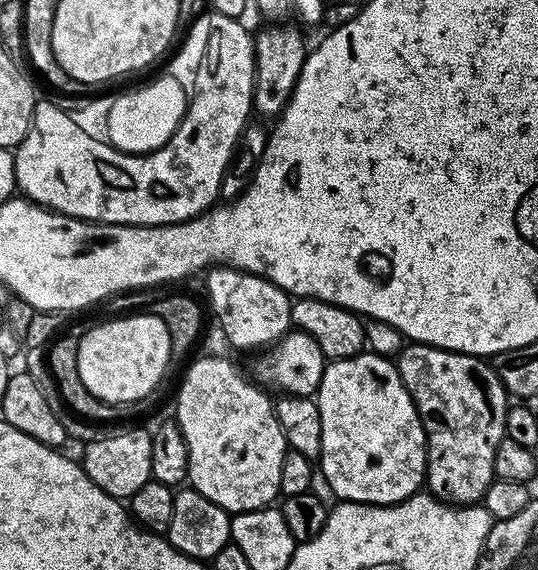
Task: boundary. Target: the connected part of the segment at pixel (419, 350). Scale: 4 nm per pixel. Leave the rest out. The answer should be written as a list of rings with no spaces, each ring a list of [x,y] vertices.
[[[419,343],[405,344],[394,364],[424,424],[424,434],[428,440],[427,488],[439,500],[457,507],[483,502],[484,493],[496,475],[494,455],[498,451],[498,443],[506,436],[504,424],[510,408],[510,394],[495,368],[487,360],[473,357],[471,353],[455,353]]]

